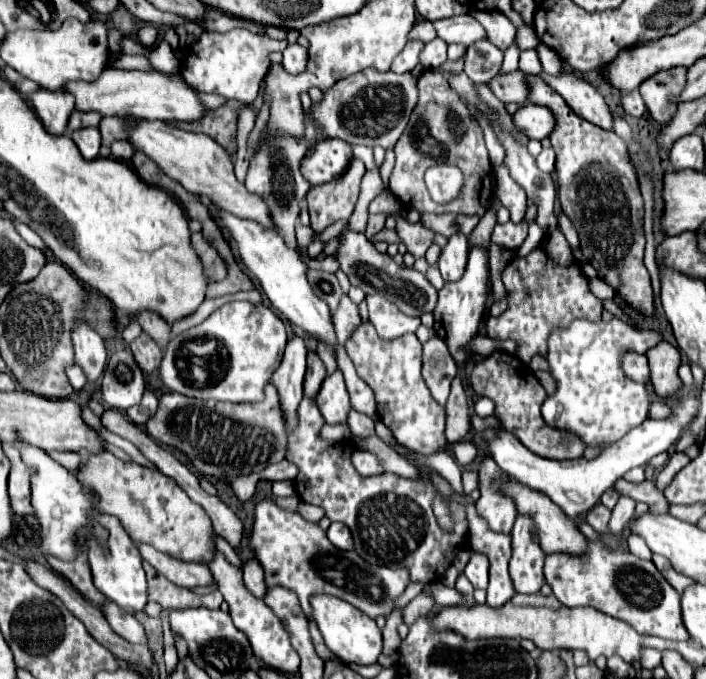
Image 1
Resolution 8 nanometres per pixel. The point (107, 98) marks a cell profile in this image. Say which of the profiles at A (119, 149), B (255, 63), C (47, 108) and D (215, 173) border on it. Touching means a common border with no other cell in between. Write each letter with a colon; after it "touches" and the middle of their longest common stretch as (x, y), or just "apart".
A: apart
B: touches (187, 82)
C: touches (71, 95)
D: touches (145, 118)

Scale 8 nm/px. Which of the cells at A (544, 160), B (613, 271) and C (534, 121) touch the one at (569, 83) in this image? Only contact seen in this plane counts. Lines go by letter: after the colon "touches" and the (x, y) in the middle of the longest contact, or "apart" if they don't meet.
A: apart
B: touches (571, 108)
C: apart

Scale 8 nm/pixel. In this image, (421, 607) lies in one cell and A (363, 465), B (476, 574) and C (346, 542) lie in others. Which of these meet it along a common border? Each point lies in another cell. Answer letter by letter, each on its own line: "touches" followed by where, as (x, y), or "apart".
A: apart
B: apart
C: apart

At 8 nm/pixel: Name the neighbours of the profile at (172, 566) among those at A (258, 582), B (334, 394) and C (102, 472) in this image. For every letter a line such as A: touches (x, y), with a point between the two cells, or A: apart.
A: apart
B: apart
C: touches (170, 555)

